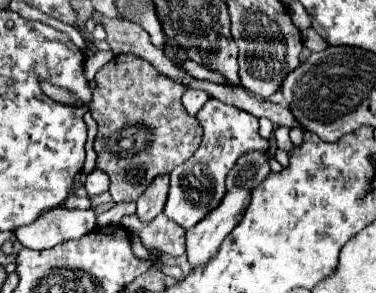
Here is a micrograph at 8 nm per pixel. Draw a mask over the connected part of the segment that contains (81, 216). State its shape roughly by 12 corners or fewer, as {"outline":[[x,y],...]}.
{"outline":[[57,206],[17,228],[17,240],[47,250],[95,228],[95,212]]}

